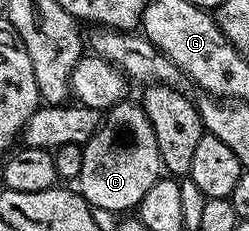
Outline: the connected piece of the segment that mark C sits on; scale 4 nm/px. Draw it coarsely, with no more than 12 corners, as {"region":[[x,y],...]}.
{"region":[[126,99],[83,146],[79,192],[136,210],[163,176],[155,127]]}

